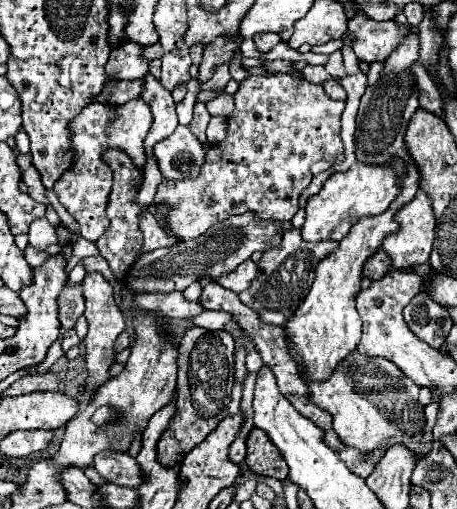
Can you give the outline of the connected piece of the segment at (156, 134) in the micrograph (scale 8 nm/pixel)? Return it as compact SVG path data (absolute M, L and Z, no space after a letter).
M146 73L142 83L142 101L146 101L146 105L150 105L150 111L154 115L154 123L150 127L150 133L146 135L144 141L144 149L148 155L152 153L152 147L156 141L168 137L170 133L174 133L178 119L176 119L176 105L172 99L172 93L168 89L162 89L162 83L152 75Z

